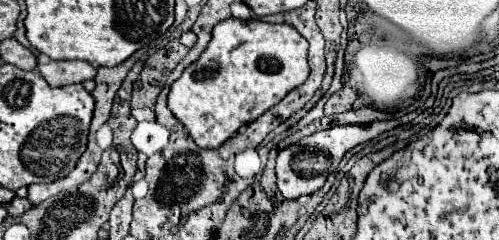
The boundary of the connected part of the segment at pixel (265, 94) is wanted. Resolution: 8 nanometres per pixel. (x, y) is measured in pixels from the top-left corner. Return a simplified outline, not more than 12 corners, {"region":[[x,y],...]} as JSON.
{"region":[[228,18],[170,86],[220,148],[308,78],[290,24]]}

